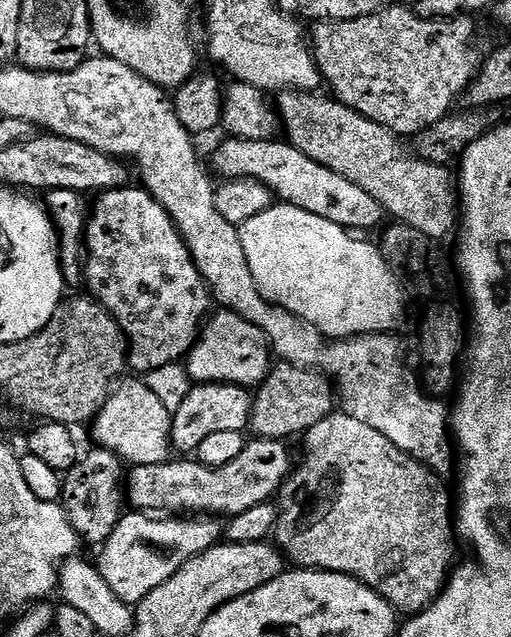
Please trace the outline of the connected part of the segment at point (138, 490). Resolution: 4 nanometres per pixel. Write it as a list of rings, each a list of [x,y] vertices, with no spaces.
[[[253,437],[245,441],[242,452],[230,460],[230,464],[205,466],[199,460],[175,462],[169,460],[158,464],[132,466],[126,474],[126,502],[136,512],[163,512],[168,516],[231,516],[241,514],[258,504],[275,499],[280,487],[294,469],[289,443],[278,438]]]

